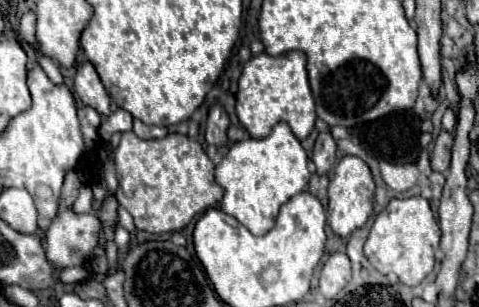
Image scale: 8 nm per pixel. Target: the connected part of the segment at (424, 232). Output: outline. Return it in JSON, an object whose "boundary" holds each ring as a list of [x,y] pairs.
{"boundary":[[[393,198],[375,218],[365,242],[365,256],[381,274],[395,274],[401,284],[417,286],[435,266],[435,250],[439,240],[441,230],[425,198]]]}

